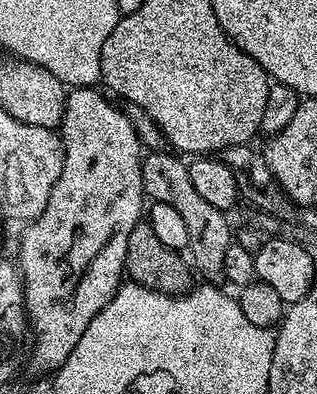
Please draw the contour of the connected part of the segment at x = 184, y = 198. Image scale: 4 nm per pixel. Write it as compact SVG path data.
M151 150L143 156L143 169L141 178L143 179L144 193L154 202L165 202L165 206L173 206L173 210L181 213L181 218L185 218L185 227L189 229L189 242L186 251L191 252L190 259L193 261L193 268L196 273L203 275L202 279L207 282L215 282L222 277L225 266L225 250L233 242L233 225L227 221L228 213L222 208L212 206L210 202L193 187L193 181L189 178L189 170L184 161L179 161L180 157L171 150Z

